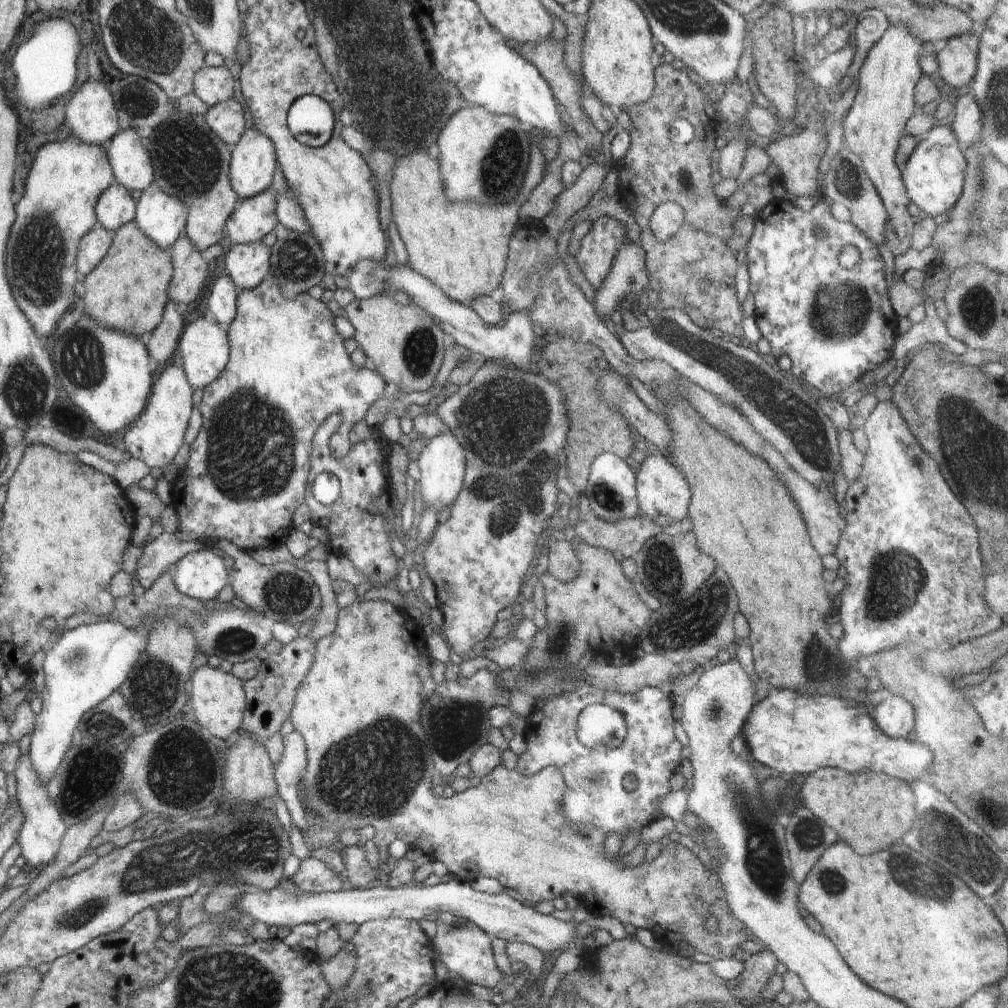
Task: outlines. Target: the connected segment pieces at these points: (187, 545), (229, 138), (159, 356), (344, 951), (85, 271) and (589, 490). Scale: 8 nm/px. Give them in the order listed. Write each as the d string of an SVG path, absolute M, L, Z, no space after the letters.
M162 533L158 538L144 545L144 552L138 558L135 574L144 589L150 588L162 572L173 570L174 566L190 552L203 549L200 541L187 540L180 542L176 533Z
M232 98L209 108L205 120L208 128L229 148L240 141L246 128L241 105Z
M168 302L158 327L141 335L140 340L149 350L149 355L153 356L156 366L174 356L184 325L182 310L174 302Z
M348 940L339 952L336 952L330 960L320 962L322 974L328 982L329 989L342 990L352 976L357 960L356 946Z
M101 226L87 234L81 240L77 251L78 272L84 276L89 275L105 259L110 242L112 242L112 232Z
M604 452L592 462L584 493L590 501L590 513L604 522L620 522L640 515L636 496L636 478L631 467L616 454Z

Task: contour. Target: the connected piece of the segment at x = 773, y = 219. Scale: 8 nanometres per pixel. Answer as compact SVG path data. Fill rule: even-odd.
M781 195L766 204L757 214L754 222L754 231L744 251L744 257L748 265L748 274L750 275L750 292L754 298L754 318L762 337L770 344L770 354L776 359L780 356L788 356L792 362L790 368L791 375L802 380L815 394L830 398L839 392L848 389L856 379L860 379L867 372L875 370L883 362L893 358L893 347L895 337L898 335L899 317L895 314L892 307L888 284L885 276L885 264L881 258L879 249L852 224L852 222L840 222L831 214L830 203L819 197L815 206L806 212L800 210L795 205L785 200ZM816 228L822 228L824 234L814 234ZM846 245L856 246L860 250L860 262L854 268L848 270L842 268L839 262L839 256L842 248Z

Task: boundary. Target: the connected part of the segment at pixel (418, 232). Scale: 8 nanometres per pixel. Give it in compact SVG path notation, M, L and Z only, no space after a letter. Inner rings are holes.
M527 129L532 134L530 162L524 184L518 196L508 204L472 204L448 202L442 188L438 159L426 152L410 152L395 162L394 176L390 180L392 215L400 238L408 251L408 266L438 286L450 300L472 306L476 296L496 295L506 268L508 242L514 226L519 223L519 212L532 190L545 175L547 158L542 154L538 140L548 134Z

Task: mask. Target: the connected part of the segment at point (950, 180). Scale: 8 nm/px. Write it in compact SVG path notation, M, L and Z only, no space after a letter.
M950 125L935 126L924 140L920 139L918 148L914 150L906 168L901 172L908 202L914 203L928 217L934 218L937 215L949 213L962 194L964 174L966 174L963 150Z

